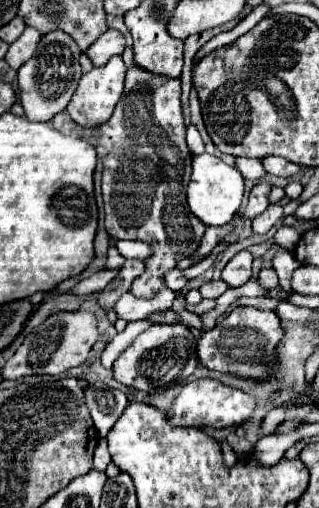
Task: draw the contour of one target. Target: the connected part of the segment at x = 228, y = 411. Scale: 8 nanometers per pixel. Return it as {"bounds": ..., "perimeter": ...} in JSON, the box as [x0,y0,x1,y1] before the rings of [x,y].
{"bounds":[168,379,256,429],"perimeter":[[[198,379],[192,383],[186,383],[180,391],[180,395],[172,401],[172,407],[168,411],[168,421],[174,427],[214,427],[224,429],[232,425],[242,425],[252,411],[256,409],[256,397],[238,389],[220,383],[218,379]]]}

